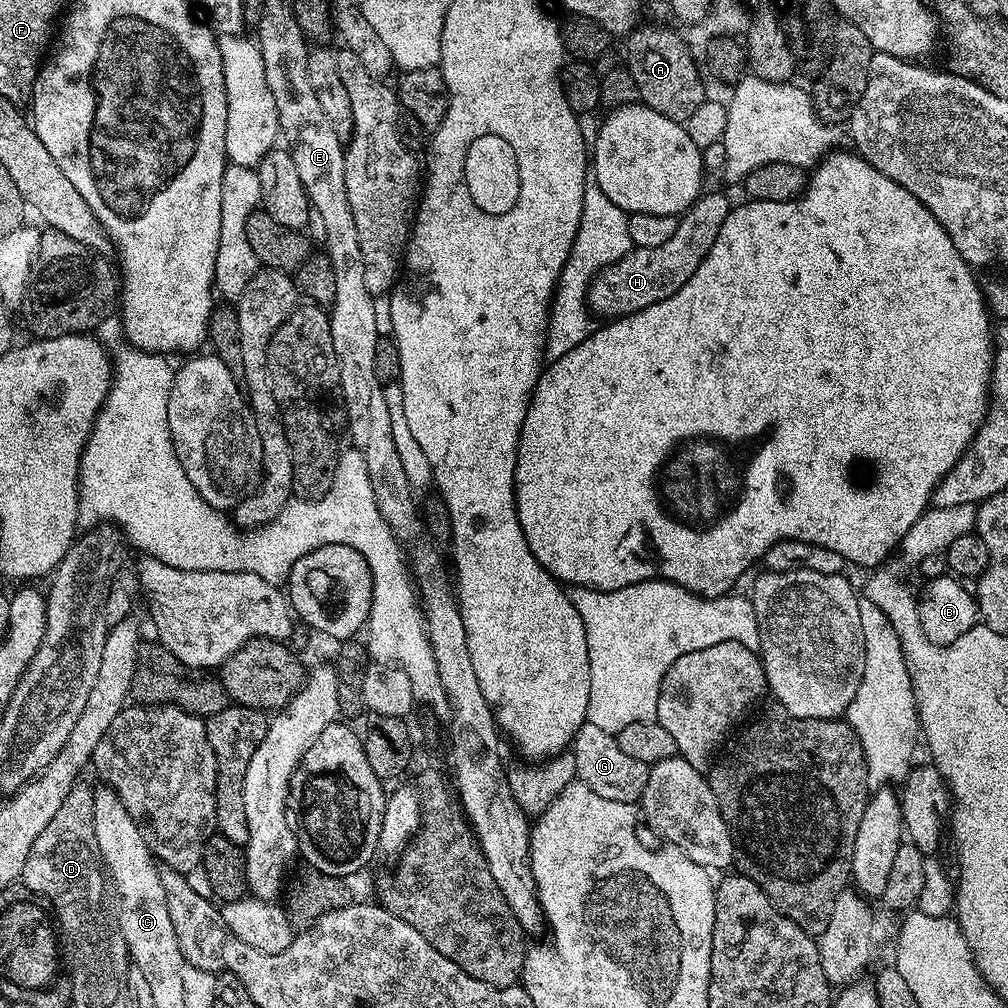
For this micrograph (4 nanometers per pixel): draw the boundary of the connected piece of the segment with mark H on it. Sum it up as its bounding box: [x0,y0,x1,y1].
[588,191,730,318]

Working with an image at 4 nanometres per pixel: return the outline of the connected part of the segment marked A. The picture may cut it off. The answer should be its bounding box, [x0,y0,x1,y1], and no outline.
[626,27,706,122]

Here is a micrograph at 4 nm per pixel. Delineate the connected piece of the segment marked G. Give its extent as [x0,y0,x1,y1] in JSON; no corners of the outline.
[570,722,649,805]

